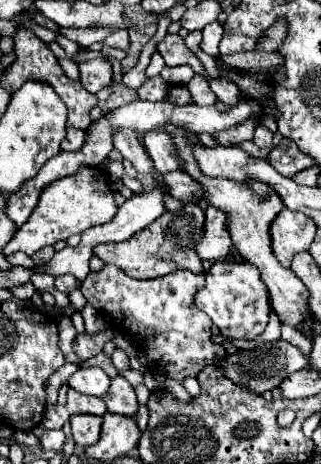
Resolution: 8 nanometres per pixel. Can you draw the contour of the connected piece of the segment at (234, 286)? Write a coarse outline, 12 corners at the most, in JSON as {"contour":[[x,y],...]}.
{"contour":[[215,261],[195,305],[227,339],[257,339],[267,287],[251,263]]}

